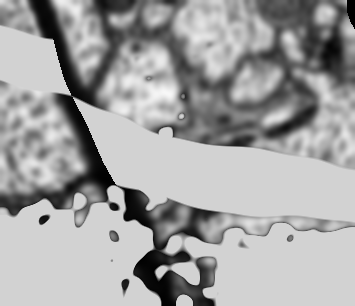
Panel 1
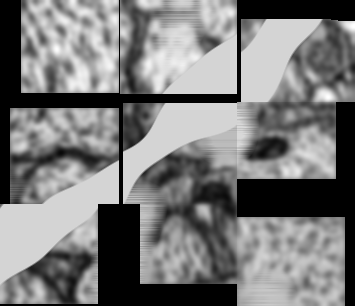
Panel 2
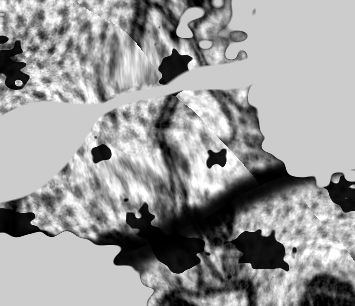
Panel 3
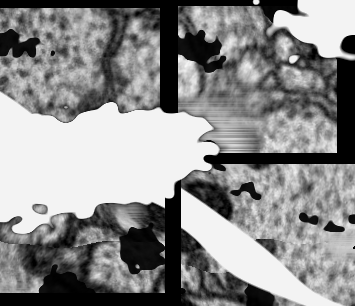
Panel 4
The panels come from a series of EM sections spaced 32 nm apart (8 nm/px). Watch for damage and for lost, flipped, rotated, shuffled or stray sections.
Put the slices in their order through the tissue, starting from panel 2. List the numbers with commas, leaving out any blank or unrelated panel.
2, 4, 3, 1

